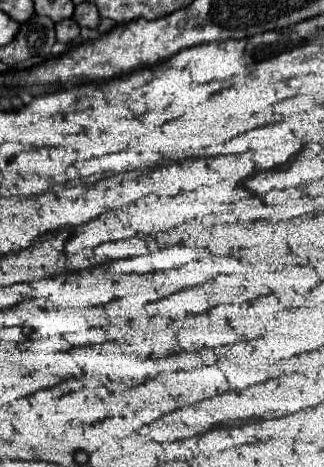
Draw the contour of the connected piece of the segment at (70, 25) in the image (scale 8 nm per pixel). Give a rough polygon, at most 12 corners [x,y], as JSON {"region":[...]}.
{"region":[[72,18],[56,22],[56,36],[70,44],[80,36]]}

